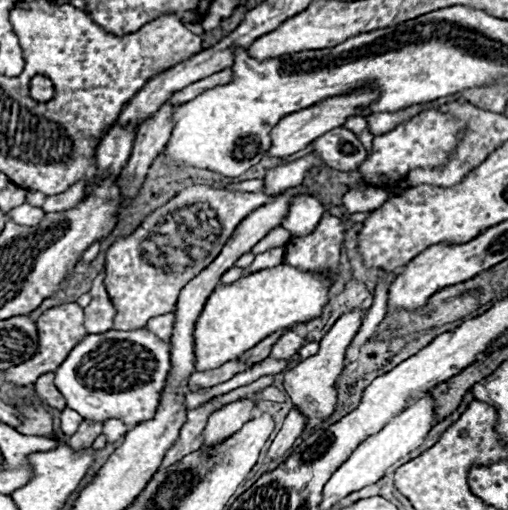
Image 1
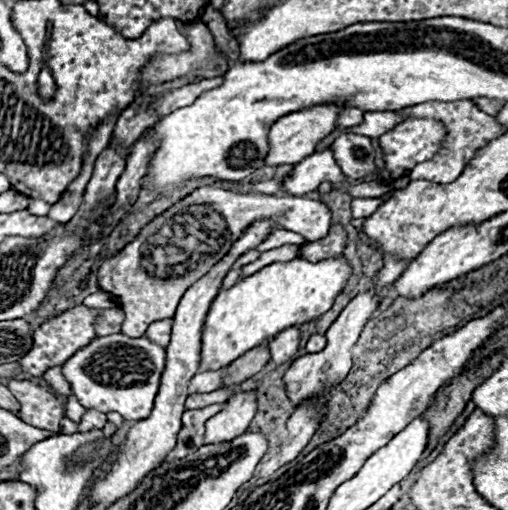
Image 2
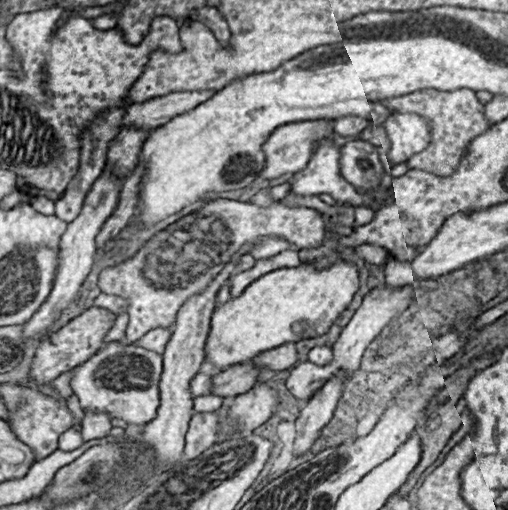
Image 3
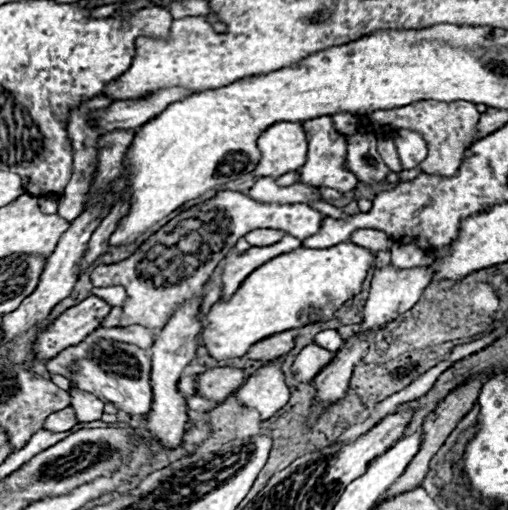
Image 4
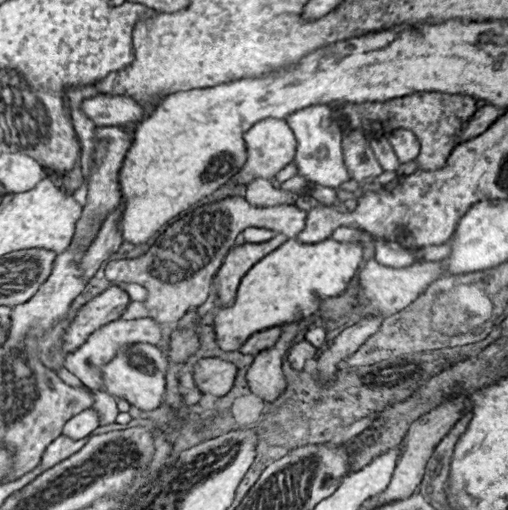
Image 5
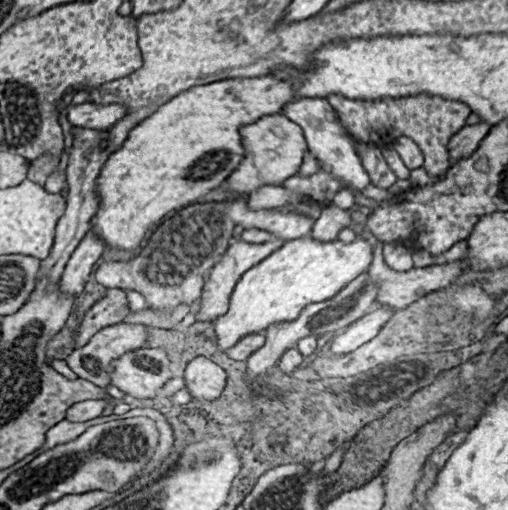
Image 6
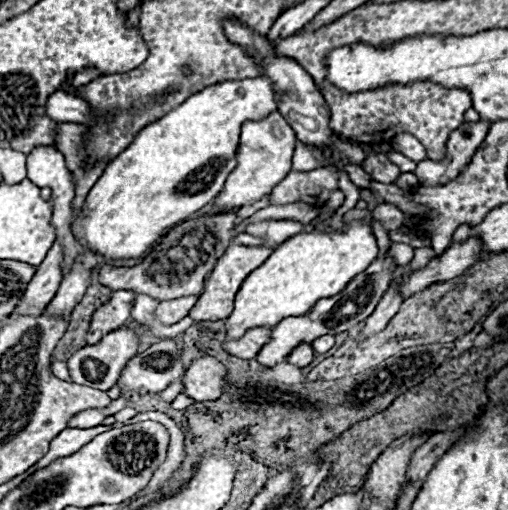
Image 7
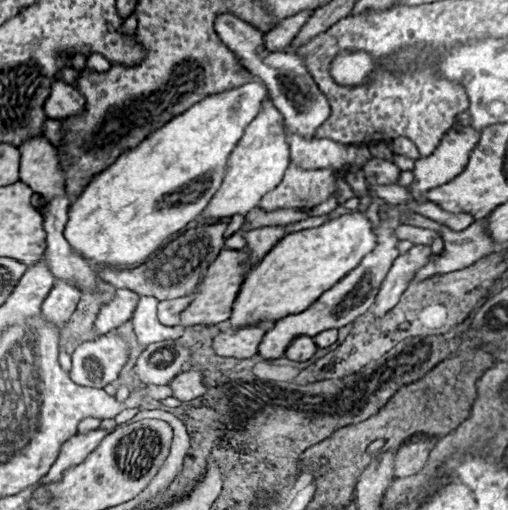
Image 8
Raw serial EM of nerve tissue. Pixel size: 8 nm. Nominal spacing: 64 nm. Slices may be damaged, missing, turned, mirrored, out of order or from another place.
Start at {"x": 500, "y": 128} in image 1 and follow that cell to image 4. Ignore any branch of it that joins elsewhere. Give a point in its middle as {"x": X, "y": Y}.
{"x": 450, "y": 128}

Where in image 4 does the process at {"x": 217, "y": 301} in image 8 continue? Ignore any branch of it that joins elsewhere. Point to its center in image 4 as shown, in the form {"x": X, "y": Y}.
{"x": 236, "y": 271}

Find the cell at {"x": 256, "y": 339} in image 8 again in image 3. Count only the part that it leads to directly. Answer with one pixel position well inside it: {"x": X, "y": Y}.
{"x": 280, "y": 359}

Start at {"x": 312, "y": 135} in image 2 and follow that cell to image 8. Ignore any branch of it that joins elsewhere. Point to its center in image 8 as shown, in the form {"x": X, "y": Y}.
{"x": 259, "y": 162}

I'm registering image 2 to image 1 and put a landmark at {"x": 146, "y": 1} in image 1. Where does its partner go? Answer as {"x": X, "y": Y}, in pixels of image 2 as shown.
{"x": 147, "y": 9}

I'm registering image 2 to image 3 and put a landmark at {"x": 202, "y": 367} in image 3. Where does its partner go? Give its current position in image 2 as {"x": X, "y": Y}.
{"x": 199, "y": 365}

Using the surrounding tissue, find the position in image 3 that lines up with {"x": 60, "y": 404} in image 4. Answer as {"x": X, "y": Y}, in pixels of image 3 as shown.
{"x": 75, "y": 419}

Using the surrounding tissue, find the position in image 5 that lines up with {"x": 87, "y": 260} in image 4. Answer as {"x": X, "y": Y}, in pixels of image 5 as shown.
{"x": 101, "y": 251}

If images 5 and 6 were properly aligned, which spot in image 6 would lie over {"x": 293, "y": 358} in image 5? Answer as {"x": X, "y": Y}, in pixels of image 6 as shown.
{"x": 282, "y": 366}

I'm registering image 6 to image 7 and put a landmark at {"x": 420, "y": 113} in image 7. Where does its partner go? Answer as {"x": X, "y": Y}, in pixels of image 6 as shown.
{"x": 418, "y": 118}

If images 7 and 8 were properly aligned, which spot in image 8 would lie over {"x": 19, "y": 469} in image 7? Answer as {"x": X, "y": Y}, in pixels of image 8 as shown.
{"x": 27, "y": 479}

